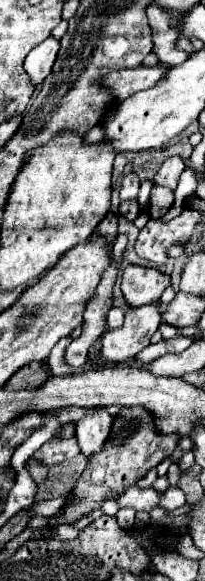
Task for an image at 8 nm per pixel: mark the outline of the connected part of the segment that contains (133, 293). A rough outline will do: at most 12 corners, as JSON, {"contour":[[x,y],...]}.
{"contour":[[126,265],[122,293],[130,307],[156,303],[170,275]]}

